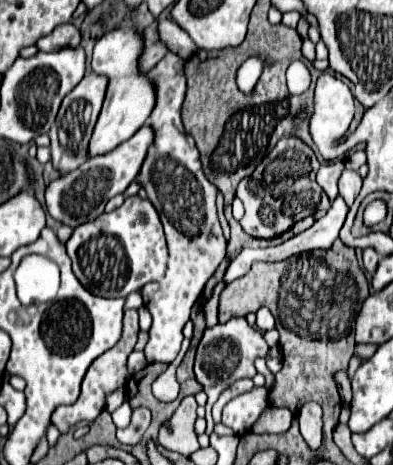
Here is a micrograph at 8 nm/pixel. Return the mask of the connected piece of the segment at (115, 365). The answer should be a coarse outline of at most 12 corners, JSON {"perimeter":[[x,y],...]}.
{"perimeter":[[125,310],[117,346],[97,358],[75,404],[51,422],[65,434],[95,420],[105,396],[129,378],[127,356],[139,334],[137,310]]}

